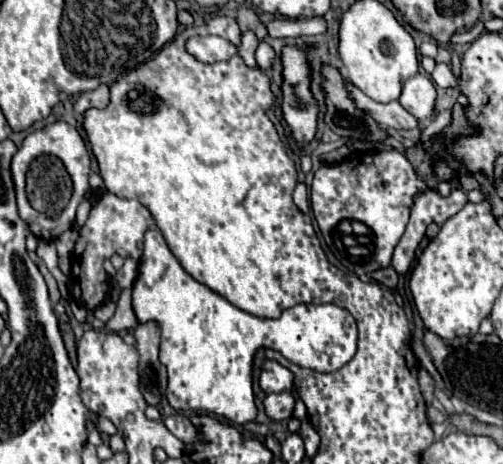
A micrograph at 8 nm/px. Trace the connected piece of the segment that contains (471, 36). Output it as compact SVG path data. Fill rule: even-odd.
M479 20L478 24L476 24L472 29L464 33L455 33L453 37L451 37L451 42L454 44L466 44L472 43L476 40L480 34L485 29L484 21Z

